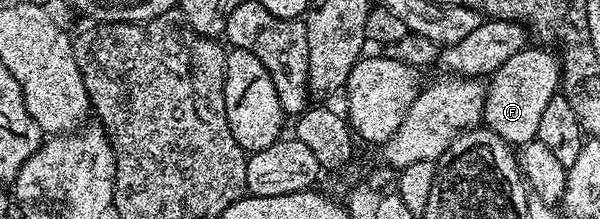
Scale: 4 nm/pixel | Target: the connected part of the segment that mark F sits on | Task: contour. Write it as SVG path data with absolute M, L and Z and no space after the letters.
M525 48L510 56L500 68L490 75L486 89L488 95L484 101L483 125L493 130L502 140L506 140L513 148L523 148L528 142L537 141L538 124L541 123L542 112L552 97L560 90L560 59L548 48Z

